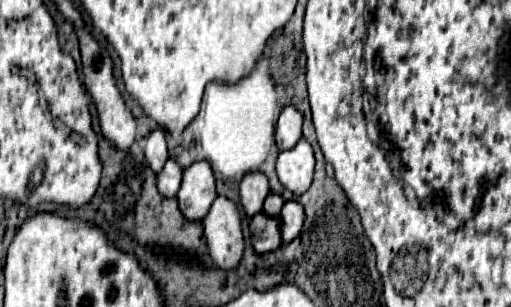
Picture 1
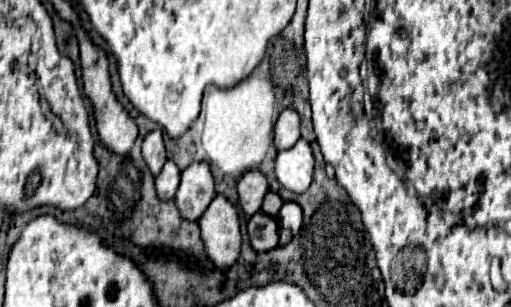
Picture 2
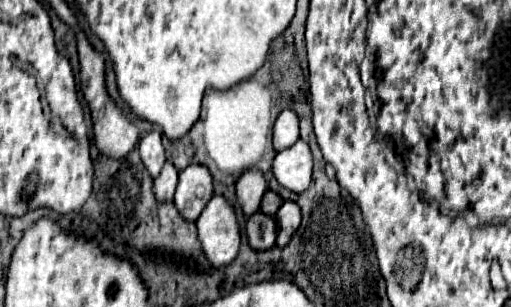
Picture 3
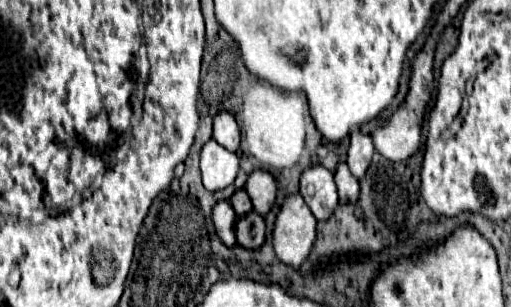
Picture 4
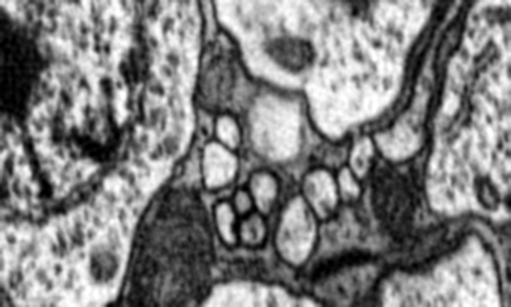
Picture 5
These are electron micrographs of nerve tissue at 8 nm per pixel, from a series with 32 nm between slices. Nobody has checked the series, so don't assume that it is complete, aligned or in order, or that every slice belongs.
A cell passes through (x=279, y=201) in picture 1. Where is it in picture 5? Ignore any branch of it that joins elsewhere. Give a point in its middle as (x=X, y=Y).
(x=243, y=203)

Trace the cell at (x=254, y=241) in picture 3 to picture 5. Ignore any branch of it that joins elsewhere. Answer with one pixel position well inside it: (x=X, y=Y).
(x=252, y=230)

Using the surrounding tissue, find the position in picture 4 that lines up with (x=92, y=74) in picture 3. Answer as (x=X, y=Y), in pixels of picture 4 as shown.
(x=418, y=74)

